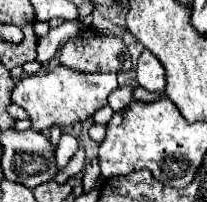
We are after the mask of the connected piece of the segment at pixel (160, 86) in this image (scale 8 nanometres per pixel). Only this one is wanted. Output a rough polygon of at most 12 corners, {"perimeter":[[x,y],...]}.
{"perimeter":[[150,50],[140,54],[138,84],[150,92],[162,92],[166,72]]}

